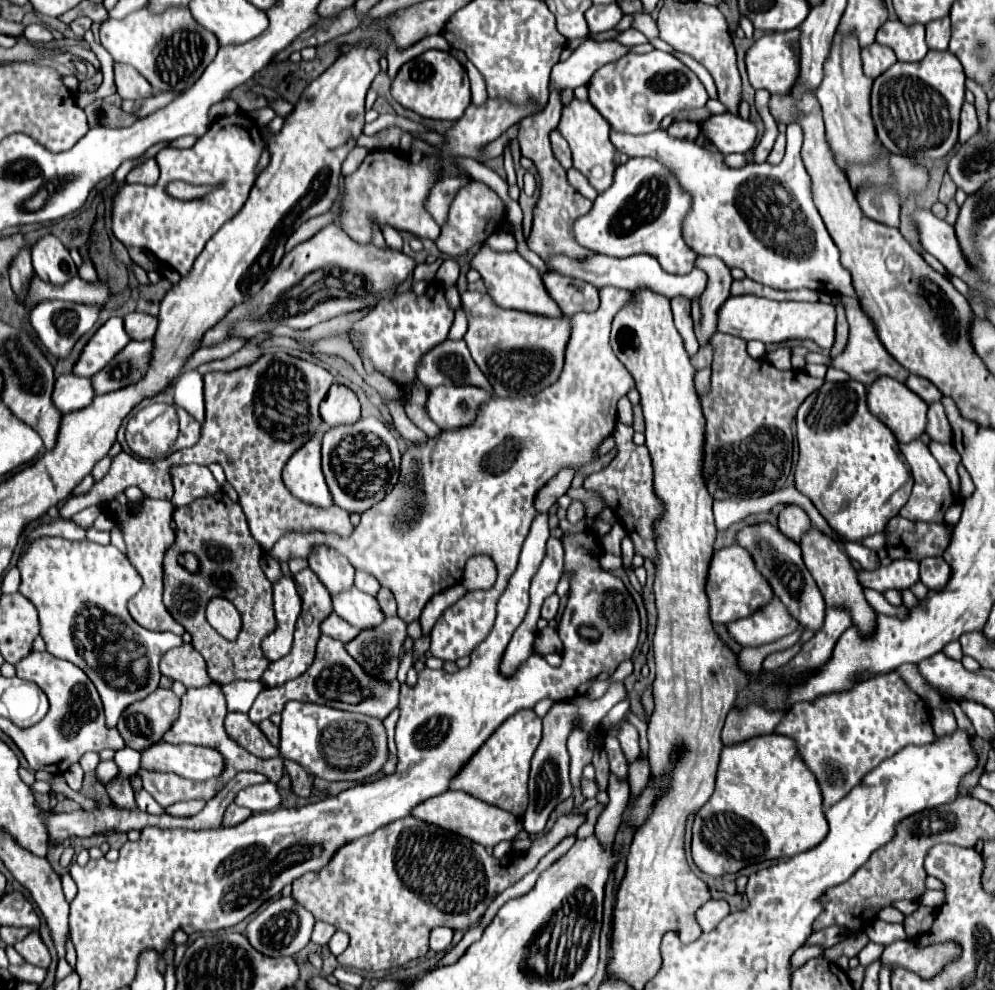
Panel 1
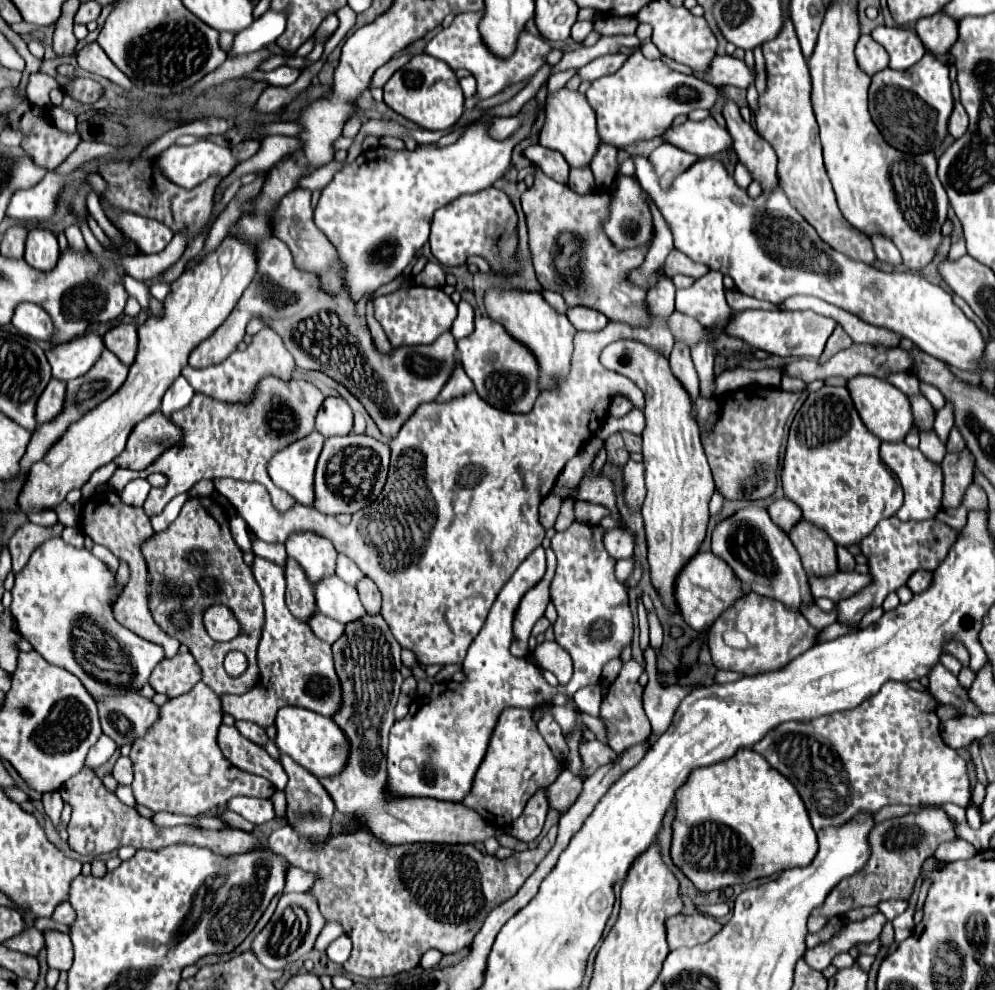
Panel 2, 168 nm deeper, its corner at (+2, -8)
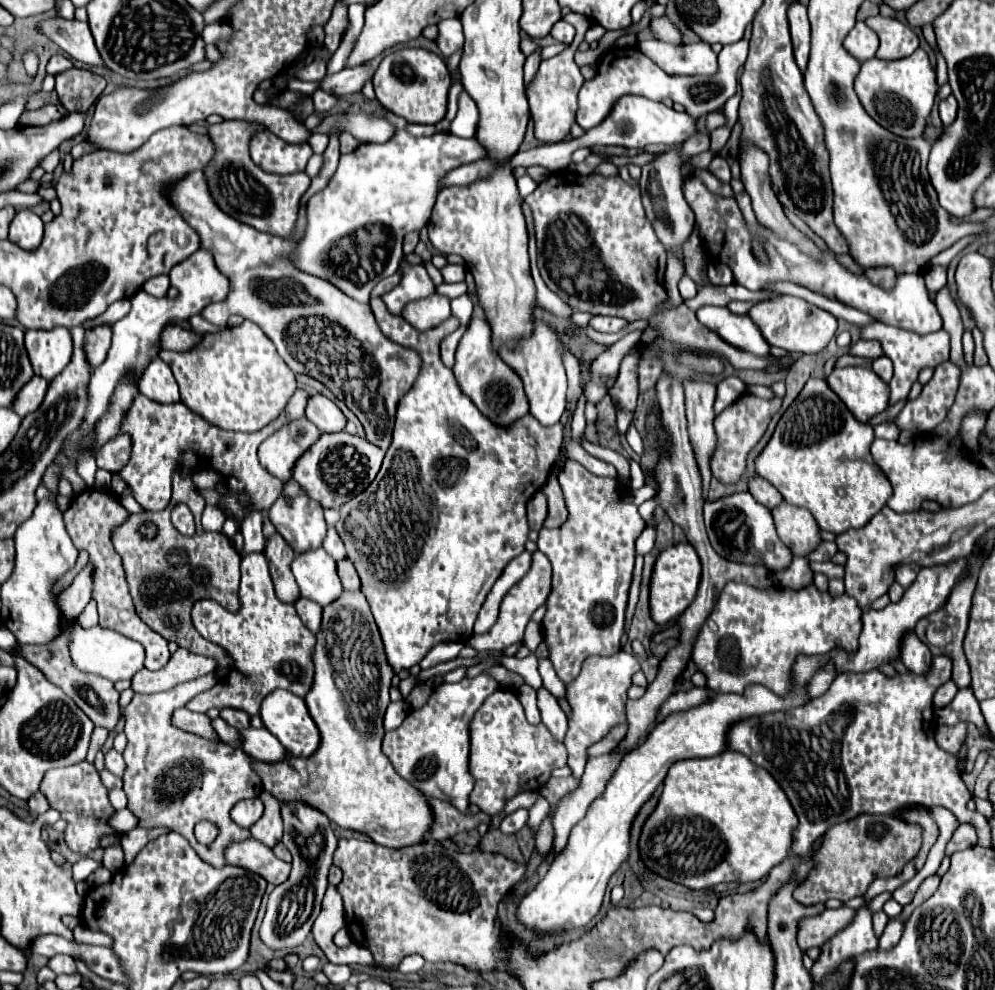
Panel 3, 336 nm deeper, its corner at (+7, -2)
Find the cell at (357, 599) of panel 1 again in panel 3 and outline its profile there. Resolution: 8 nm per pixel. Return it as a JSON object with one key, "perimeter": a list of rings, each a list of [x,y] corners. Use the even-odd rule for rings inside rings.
{"perimeter":[[[323,549],[295,555],[291,569],[303,597],[317,601],[321,607],[341,597],[343,585],[337,575],[337,563]]]}

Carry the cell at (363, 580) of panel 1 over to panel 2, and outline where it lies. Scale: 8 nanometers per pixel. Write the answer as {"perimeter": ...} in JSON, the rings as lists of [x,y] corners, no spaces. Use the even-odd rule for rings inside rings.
{"perimeter":[[[338,555],[338,559],[336,559],[336,575],[342,581],[350,583],[350,585],[356,585],[364,577],[362,571],[356,567],[356,563],[352,563],[352,559],[348,559],[346,555]]]}

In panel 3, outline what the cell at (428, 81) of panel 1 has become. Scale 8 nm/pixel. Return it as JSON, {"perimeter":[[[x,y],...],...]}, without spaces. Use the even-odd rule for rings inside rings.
{"perimeter":[[[401,49],[389,53],[373,77],[379,103],[391,113],[403,117],[407,123],[439,123],[447,113],[447,93],[451,75],[445,61],[427,49]]]}

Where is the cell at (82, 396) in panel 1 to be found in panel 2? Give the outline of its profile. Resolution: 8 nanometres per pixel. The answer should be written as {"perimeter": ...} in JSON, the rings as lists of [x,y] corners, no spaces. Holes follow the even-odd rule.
{"perimeter":[[[50,379],[48,387],[40,395],[40,403],[36,403],[36,421],[38,423],[52,421],[62,411],[64,393],[66,393],[66,383],[60,379]]]}

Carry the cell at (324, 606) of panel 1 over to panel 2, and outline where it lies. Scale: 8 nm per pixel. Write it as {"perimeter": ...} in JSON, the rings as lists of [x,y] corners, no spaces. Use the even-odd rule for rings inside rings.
{"perimeter":[[[288,557],[284,565],[284,575],[286,575],[286,603],[290,613],[302,621],[308,621],[316,611],[316,603],[314,589],[304,569],[292,557]]]}

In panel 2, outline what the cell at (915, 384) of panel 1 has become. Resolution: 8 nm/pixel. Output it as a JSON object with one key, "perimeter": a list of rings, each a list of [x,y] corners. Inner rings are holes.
{"perimeter":[[[902,371],[902,373],[892,373],[888,375],[888,383],[892,383],[894,387],[898,387],[902,393],[906,395],[916,395],[918,391],[918,377],[910,371]]]}

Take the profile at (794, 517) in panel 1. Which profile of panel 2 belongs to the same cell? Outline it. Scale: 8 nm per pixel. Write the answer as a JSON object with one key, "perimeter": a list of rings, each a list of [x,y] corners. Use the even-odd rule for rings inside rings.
{"perimeter":[[[780,497],[774,503],[770,503],[768,505],[768,515],[770,515],[770,519],[774,523],[780,523],[780,527],[786,533],[798,523],[798,519],[802,519],[800,509],[790,499],[786,499],[786,497]]]}

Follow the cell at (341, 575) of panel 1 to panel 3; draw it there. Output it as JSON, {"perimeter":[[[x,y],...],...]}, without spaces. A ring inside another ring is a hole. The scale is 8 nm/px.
{"perimeter":[[[291,481],[291,485],[285,485],[283,497],[279,497],[279,501],[275,501],[275,505],[271,505],[269,521],[275,525],[277,533],[287,541],[287,545],[295,553],[319,549],[323,545],[325,535],[327,535],[327,523],[323,519],[323,507],[315,505],[315,501],[311,501],[307,495],[303,495],[303,491],[299,489],[299,485],[295,485],[295,481]]]}

